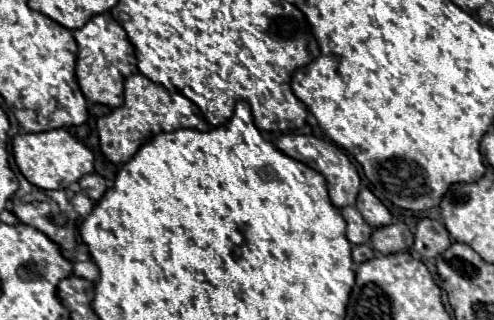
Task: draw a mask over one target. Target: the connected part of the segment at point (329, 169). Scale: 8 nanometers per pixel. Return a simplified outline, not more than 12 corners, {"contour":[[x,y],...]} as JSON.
{"contour":[[282,134],[276,146],[326,178],[336,208],[356,204],[360,176],[332,142]]}

